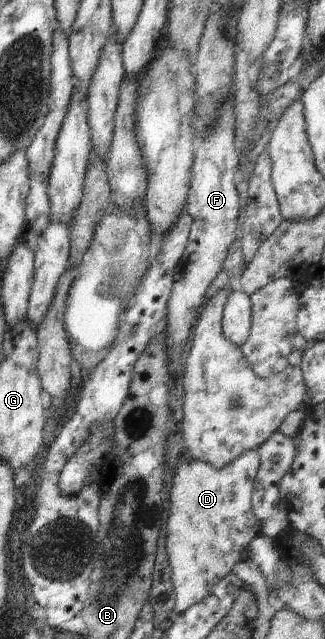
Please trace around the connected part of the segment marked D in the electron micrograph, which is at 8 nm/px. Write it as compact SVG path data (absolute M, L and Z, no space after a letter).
M258 450L246 452L221 470L205 461L193 459L187 454L177 463L170 497L166 540L166 552L169 552L171 560L177 600L174 608L175 616L185 614L188 608L211 596L215 587L233 572L241 560L241 553L247 550L255 537L262 534L262 520L254 513L252 503L254 486L261 466L262 460Z

